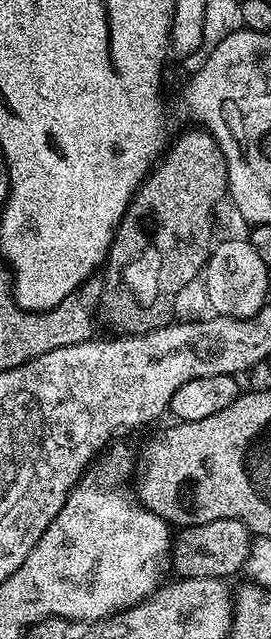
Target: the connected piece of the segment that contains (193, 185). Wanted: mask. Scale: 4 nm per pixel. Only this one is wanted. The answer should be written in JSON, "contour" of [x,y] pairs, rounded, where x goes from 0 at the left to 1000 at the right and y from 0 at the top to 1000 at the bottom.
{"contour":[[[712,200],[686,210],[657,213],[642,222],[605,236],[601,246],[576,255],[572,264],[539,277],[535,283],[506,294],[506,302],[491,305],[491,315],[476,318],[461,327],[461,336],[446,340],[446,347],[432,352],[432,360],[417,366],[417,380],[402,385],[402,402],[380,416],[380,440],[387,449],[373,459],[373,476],[365,485],[365,498],[380,505],[402,504],[406,518],[428,520],[435,524],[469,523],[539,523],[572,513],[601,513],[642,502],[653,485],[653,471],[668,466],[668,459],[708,444],[731,440],[734,430],[760,419],[760,410],[771,405],[779,387],[790,383],[786,372],[786,333],[801,329],[801,321],[815,315],[834,315],[845,300],[845,264],[838,263],[838,250],[823,244],[823,238],[808,232],[808,225],[793,218],[764,208],[760,203]]]}

